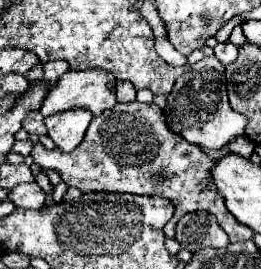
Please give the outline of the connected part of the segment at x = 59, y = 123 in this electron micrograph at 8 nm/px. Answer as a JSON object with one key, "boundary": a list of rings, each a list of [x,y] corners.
{"boundary":[[[71,108],[67,112],[57,112],[45,118],[47,134],[57,144],[59,150],[71,152],[81,144],[91,118],[93,114],[85,108]]]}

